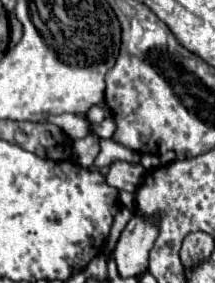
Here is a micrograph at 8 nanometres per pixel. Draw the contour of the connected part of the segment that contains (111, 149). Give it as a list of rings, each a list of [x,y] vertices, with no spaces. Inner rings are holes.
[[[100,139],[100,151],[95,159],[95,167],[103,169],[109,167],[113,161],[127,161],[127,163],[139,163],[139,155],[131,149],[127,149],[112,139]]]

